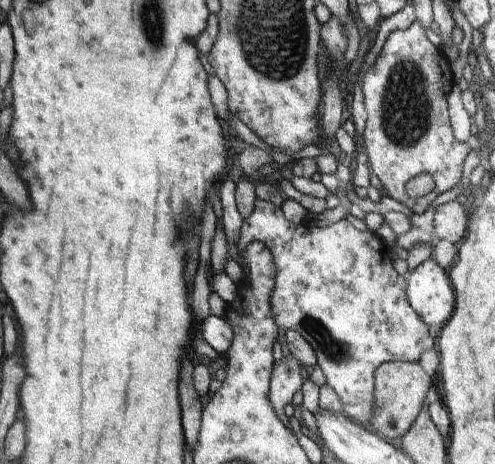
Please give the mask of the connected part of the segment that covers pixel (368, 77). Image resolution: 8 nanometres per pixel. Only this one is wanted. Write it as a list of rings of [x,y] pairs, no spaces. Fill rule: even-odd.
[[[416,20],[407,30],[392,32],[387,37],[376,62],[362,76],[364,106],[368,113],[364,130],[364,148],[372,164],[373,178],[380,188],[386,188],[389,197],[412,210],[414,215],[422,215],[440,194],[458,184],[463,174],[464,162],[471,153],[468,143],[456,140],[450,125],[447,99],[454,86],[454,78],[453,72],[448,70],[448,63],[446,56],[440,48],[430,42],[424,28]],[[425,173],[433,179],[435,185],[430,194],[412,197],[406,193],[406,184],[412,178]]]

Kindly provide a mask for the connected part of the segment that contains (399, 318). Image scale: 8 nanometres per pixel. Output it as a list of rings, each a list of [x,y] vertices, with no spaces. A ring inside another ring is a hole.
[[[257,197],[255,208],[252,214],[243,220],[239,238],[237,241],[238,253],[243,260],[243,251],[252,241],[262,242],[267,250],[271,251],[276,269],[275,290],[271,295],[270,305],[273,311],[274,321],[279,328],[286,328],[298,332],[310,344],[317,357],[317,366],[322,369],[326,377],[326,384],[330,386],[334,393],[340,398],[344,415],[364,427],[370,428],[375,408],[375,373],[376,370],[389,361],[407,361],[408,363],[419,362],[423,353],[436,348],[436,340],[430,335],[429,327],[418,317],[418,314],[410,307],[406,297],[407,280],[400,276],[394,269],[393,260],[390,256],[388,244],[383,242],[383,237],[380,234],[374,234],[370,231],[362,232],[356,230],[348,220],[343,219],[331,226],[326,227],[310,227],[304,224],[296,225],[292,222],[287,222],[284,218],[280,207],[274,206],[270,202],[260,200]]]

